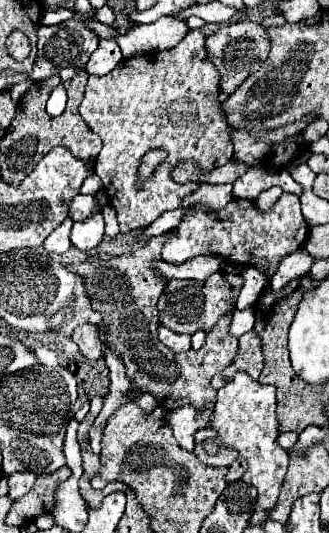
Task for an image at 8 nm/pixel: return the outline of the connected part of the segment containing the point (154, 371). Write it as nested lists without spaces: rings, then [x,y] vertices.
[[[166,234],[154,236],[148,240],[146,246],[142,246],[134,254],[124,254],[116,258],[106,258],[102,260],[86,260],[84,264],[74,264],[70,266],[72,272],[80,274],[86,280],[86,290],[90,296],[90,302],[94,310],[98,310],[104,318],[104,326],[110,330],[104,332],[98,326],[92,324],[82,324],[74,328],[72,340],[76,342],[80,354],[88,360],[98,360],[104,356],[104,344],[110,344],[114,350],[124,360],[126,372],[132,380],[132,388],[138,390],[148,390],[156,396],[156,400],[166,406],[168,410],[192,404],[198,410],[212,407],[216,404],[217,393],[210,380],[214,374],[222,372],[228,364],[234,362],[238,356],[238,338],[230,334],[230,320],[232,312],[222,316],[218,324],[206,334],[206,342],[200,350],[188,350],[186,354],[174,354],[170,348],[166,348],[158,338],[156,338],[156,302],[166,286],[166,282],[152,272],[152,264],[160,260],[160,250],[162,244],[166,242]]]

